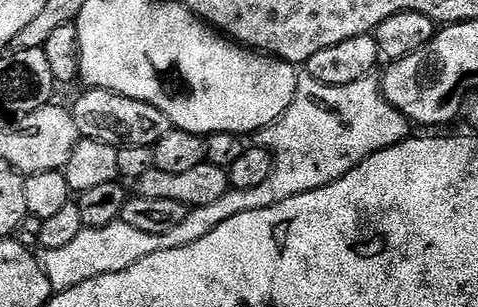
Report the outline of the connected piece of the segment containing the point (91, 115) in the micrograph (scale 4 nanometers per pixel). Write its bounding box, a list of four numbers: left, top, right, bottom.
[69,88,173,149]

